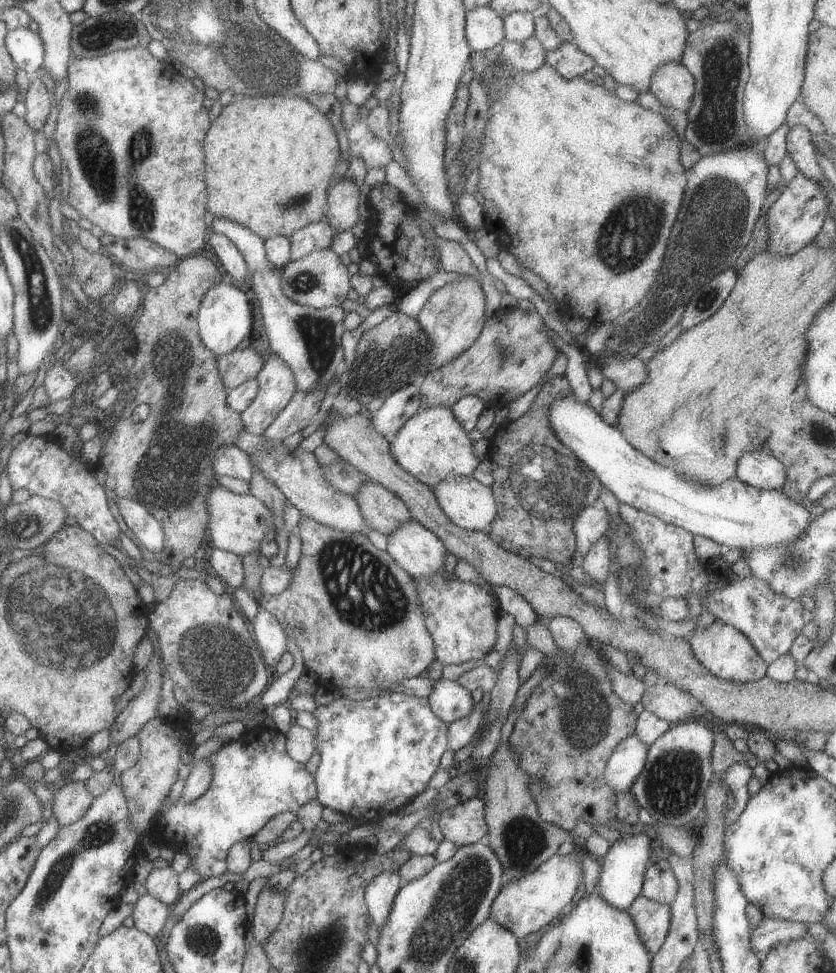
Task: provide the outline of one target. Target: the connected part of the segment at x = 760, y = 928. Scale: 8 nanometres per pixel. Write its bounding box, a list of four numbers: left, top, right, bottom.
[750,916,809,954]

